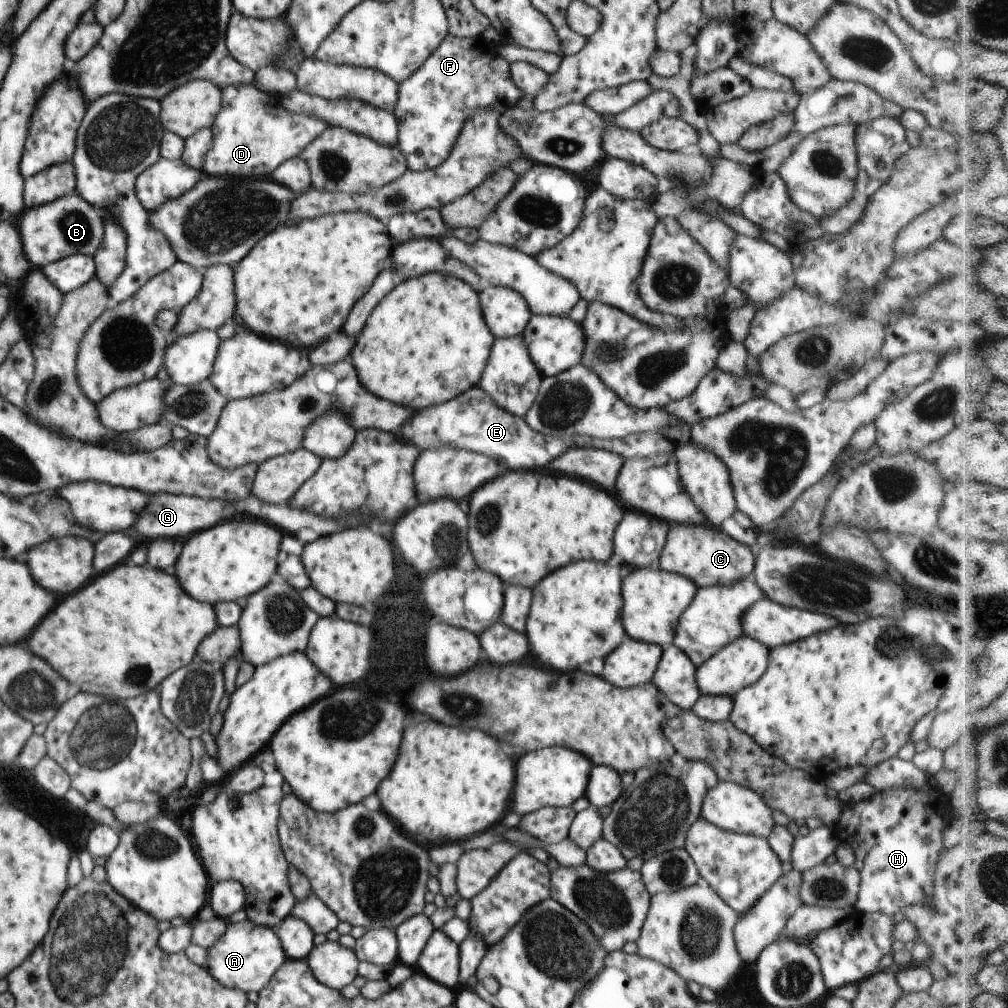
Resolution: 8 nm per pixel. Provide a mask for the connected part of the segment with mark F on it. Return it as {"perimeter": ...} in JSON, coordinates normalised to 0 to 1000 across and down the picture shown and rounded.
{"perimeter":[[[444,34],[440,42],[425,56],[425,60],[399,83],[396,83],[395,100],[391,113],[395,118],[395,144],[407,170],[423,170],[434,167],[448,152],[449,145],[458,131],[460,121],[472,109],[492,109],[500,112],[512,106],[520,91],[510,83],[505,63],[496,58],[492,45],[479,41],[478,37],[452,37]]]}

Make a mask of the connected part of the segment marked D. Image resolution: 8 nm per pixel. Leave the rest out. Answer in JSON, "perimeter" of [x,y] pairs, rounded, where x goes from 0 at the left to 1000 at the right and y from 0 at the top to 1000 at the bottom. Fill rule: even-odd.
{"perimeter":[[[226,85],[220,89],[220,106],[209,126],[211,137],[207,151],[202,157],[202,173],[208,175],[238,175],[238,177],[269,178],[270,171],[284,159],[296,156],[296,153],[312,139],[315,137],[325,123],[319,117],[300,113],[300,111],[288,111],[284,105],[273,95],[263,93],[254,85]]]}

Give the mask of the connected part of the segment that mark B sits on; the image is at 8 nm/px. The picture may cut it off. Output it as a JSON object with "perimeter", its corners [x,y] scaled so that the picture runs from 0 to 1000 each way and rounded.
{"perimeter":[[[75,190],[70,194],[58,196],[50,202],[25,207],[18,214],[16,224],[22,234],[20,238],[22,238],[24,252],[30,258],[29,262],[42,267],[48,262],[73,252],[92,254],[103,234],[100,210],[101,208],[87,202]]]}

